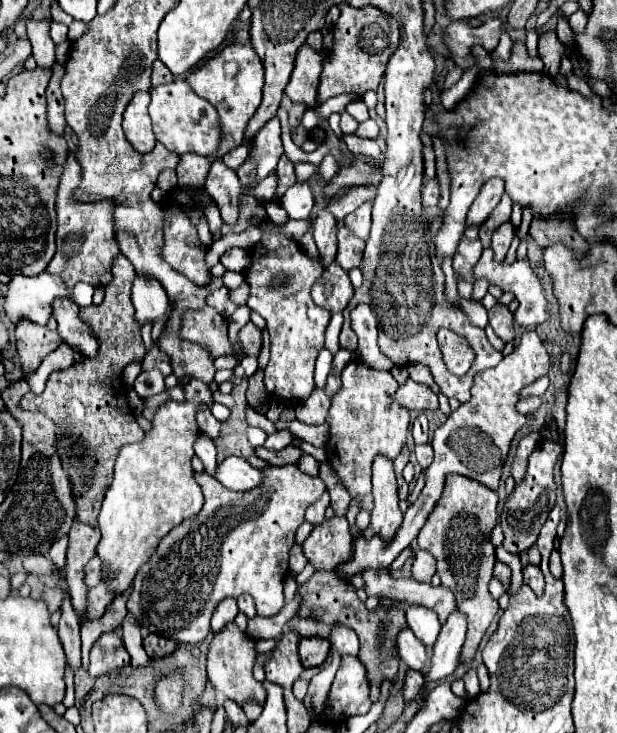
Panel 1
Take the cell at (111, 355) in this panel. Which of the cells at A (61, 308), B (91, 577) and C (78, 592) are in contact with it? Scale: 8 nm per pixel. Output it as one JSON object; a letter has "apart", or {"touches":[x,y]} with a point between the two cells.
{"A":{"touches":[91,331]},"B":"apart","C":{"touches":[85,522]}}

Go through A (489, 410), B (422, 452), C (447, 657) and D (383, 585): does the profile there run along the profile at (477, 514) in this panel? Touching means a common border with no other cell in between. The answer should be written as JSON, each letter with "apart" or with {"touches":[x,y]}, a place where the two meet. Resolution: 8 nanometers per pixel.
{"A":{"touches":[441,494]},"B":"apart","C":{"touches":[465,632]},"D":{"touches":[452,592]}}

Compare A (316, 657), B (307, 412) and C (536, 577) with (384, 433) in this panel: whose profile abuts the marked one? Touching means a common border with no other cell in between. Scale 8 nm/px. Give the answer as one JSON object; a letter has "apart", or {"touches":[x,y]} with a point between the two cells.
{"A":"apart","B":{"touches":[328,410]},"C":"apart"}

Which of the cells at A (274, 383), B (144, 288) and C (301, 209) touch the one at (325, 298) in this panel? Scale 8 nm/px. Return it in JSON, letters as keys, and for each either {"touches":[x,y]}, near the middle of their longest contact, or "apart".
{"A":{"touches":[312,297]},"B":"apart","C":"apart"}

